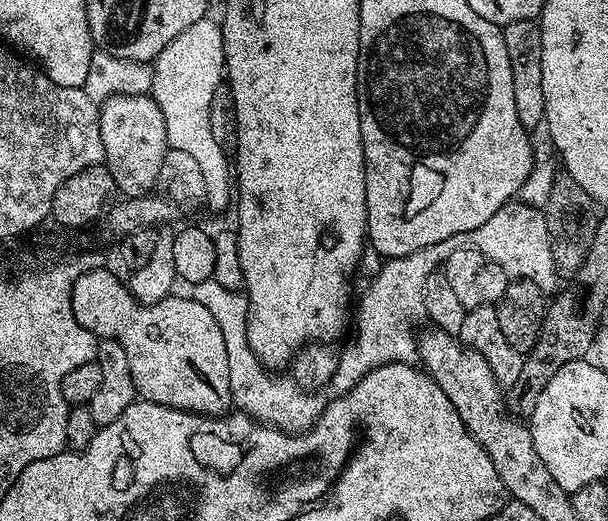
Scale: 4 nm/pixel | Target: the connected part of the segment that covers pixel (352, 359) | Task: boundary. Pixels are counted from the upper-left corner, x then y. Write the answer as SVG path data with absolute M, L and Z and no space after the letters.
M453 234L453 238L445 238L447 244L433 242L433 246L425 246L421 250L413 250L408 256L393 256L386 261L387 264L379 272L379 277L363 292L363 297L358 297L357 311L353 316L353 332L355 328L355 341L347 349L338 353L339 365L336 372L339 373L339 388L349 391L351 387L365 374L369 374L382 364L415 364L417 360L417 327L415 323L423 320L423 291L427 277L433 274L453 254L455 244L463 244L459 240L459 234Z

